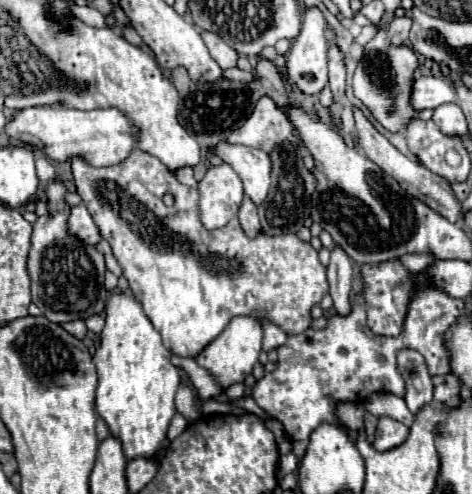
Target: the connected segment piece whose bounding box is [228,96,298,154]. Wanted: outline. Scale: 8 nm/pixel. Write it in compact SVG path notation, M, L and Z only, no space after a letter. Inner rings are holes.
M262 96L244 126L228 136L230 144L254 146L268 154L286 140L298 144L298 138L292 132L292 124L274 104L274 100L270 100L270 96Z

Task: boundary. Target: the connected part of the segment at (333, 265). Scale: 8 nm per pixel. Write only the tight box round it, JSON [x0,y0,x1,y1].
[328,244,352,316]

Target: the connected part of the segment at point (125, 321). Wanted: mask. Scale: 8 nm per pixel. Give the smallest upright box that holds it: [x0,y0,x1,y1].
[92,294,180,460]

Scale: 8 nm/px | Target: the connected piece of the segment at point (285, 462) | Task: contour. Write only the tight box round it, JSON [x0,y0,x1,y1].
[278,452,298,478]

